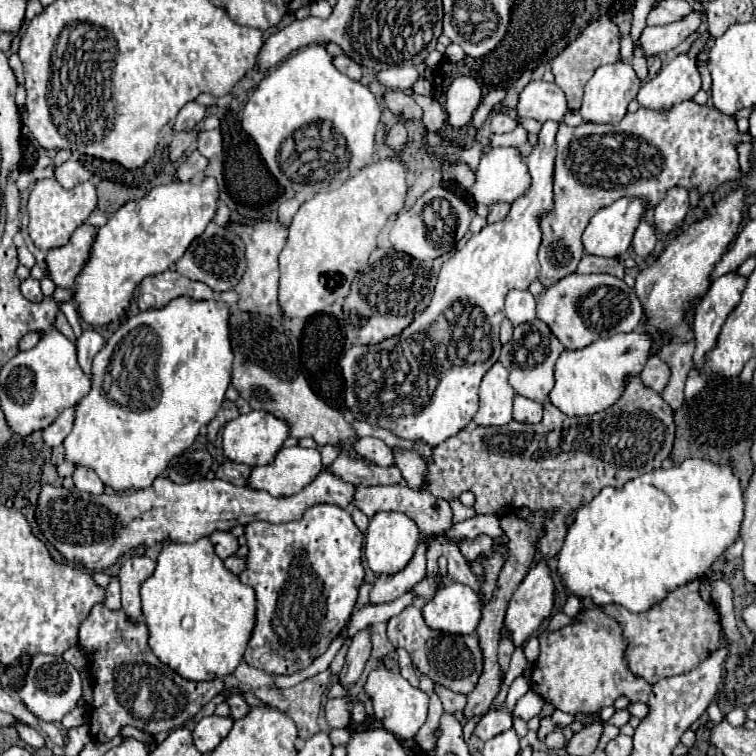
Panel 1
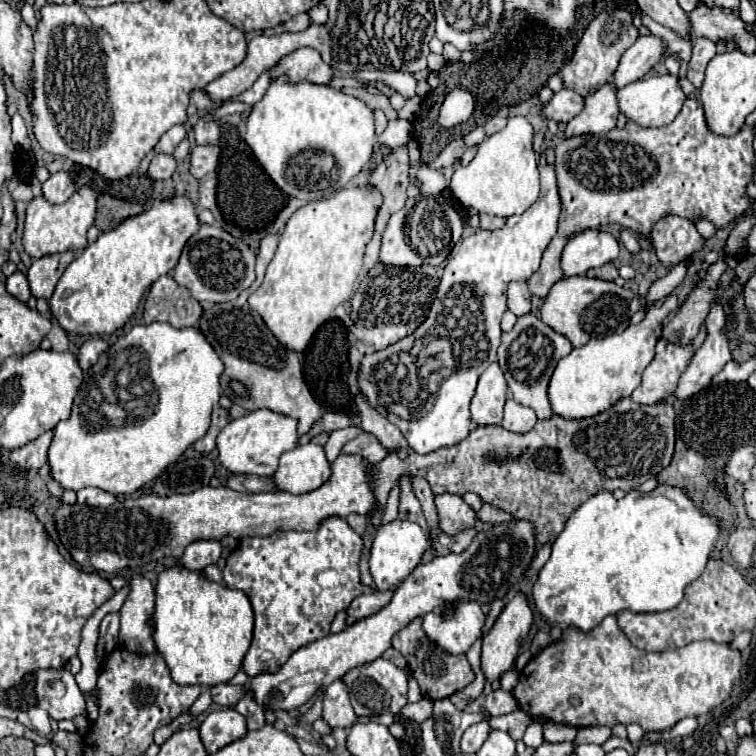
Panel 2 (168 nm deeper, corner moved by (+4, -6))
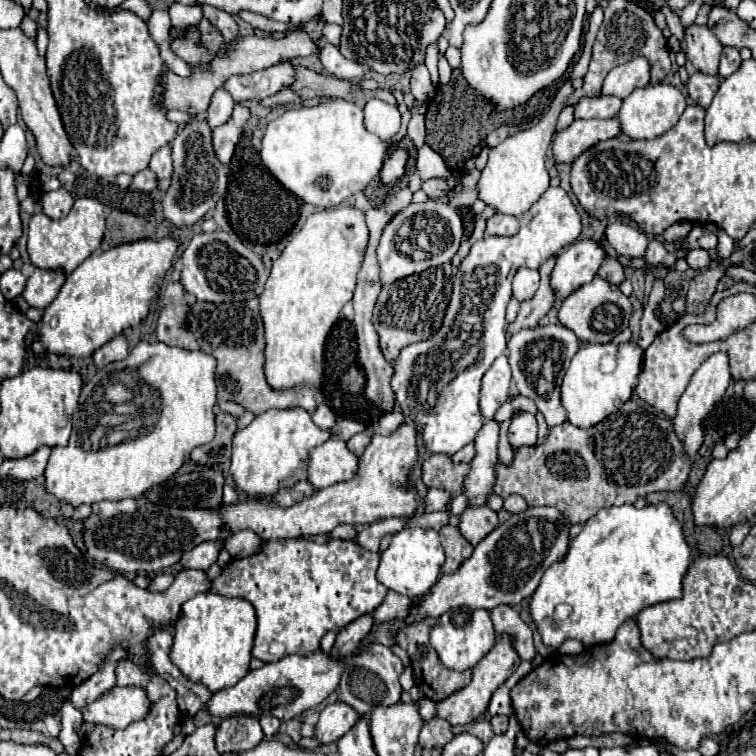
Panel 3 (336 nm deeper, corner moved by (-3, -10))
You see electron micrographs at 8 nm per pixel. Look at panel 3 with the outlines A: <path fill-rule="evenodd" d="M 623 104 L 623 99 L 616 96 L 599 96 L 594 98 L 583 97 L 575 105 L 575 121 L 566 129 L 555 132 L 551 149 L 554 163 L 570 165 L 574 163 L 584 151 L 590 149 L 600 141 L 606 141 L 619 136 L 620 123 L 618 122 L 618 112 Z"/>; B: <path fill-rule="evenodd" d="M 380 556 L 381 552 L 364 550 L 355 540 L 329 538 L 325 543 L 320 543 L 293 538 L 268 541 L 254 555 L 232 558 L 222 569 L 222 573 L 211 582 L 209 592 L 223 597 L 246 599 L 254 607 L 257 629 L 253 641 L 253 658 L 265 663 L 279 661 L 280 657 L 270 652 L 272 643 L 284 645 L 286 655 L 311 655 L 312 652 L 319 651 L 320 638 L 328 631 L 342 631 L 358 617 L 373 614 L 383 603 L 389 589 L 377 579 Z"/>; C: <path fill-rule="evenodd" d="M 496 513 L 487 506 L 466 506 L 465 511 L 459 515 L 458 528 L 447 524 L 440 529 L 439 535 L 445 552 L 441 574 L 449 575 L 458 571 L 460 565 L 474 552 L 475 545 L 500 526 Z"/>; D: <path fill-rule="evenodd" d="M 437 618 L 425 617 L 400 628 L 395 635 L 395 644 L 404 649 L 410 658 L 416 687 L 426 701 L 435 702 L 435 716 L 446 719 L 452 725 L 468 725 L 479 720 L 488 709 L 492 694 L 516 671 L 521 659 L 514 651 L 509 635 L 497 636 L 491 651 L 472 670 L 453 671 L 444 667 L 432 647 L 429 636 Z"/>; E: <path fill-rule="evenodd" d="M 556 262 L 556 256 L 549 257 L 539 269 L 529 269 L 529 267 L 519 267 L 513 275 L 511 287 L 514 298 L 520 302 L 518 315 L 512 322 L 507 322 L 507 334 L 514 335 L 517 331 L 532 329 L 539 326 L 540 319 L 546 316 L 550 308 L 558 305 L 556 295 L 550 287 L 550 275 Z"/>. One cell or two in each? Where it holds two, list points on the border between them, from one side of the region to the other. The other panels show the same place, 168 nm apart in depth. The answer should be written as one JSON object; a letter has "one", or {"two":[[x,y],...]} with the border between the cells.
{"A":{"two":[[616,117],[595,117],[575,119]]},"B":"one","C":{"two":[[458,527],[459,532],[474,546]]},"D":{"two":[[471,670],[470,680],[465,686],[435,702]]},"E":{"two":[[539,269],[540,280],[537,289],[530,298],[520,302]]}}

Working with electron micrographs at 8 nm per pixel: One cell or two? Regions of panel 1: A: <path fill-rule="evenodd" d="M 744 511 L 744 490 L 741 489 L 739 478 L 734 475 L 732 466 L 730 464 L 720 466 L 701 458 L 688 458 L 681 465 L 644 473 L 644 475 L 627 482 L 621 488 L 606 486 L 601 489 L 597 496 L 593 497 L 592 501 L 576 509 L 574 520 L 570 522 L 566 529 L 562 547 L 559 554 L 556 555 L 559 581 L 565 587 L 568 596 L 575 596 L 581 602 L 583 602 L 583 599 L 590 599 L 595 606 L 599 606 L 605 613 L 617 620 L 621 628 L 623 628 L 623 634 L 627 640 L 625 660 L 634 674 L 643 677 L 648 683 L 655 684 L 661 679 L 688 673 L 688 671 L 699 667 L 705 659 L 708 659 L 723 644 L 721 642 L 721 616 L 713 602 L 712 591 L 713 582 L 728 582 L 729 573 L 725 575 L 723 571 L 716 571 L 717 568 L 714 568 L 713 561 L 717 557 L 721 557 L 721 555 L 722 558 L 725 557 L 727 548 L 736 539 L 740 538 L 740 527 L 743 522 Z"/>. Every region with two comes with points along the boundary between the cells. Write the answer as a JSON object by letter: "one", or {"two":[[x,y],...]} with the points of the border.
{"A":{"two":[[714,568],[675,588],[646,610],[632,612],[616,603],[604,604],[600,608]]}}

